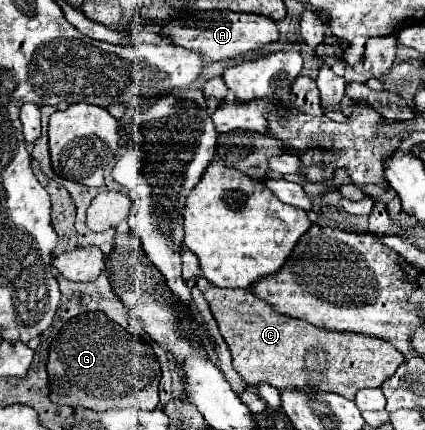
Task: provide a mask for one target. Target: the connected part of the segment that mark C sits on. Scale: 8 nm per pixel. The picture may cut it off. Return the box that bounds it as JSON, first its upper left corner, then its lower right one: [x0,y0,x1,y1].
[197,277,405,399]

